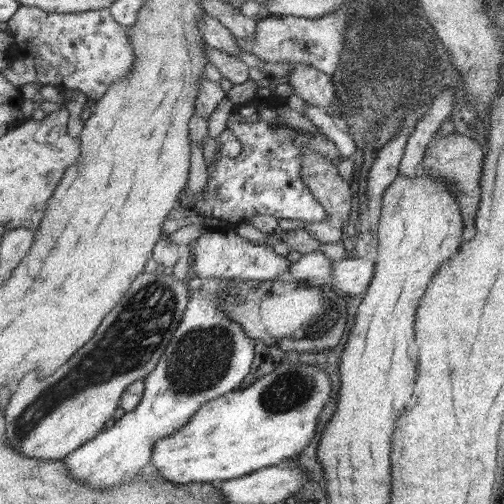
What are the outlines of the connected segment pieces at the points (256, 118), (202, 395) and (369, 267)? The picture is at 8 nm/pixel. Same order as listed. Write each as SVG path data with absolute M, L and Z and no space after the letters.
M269 96L268 102L252 101L251 105L240 106L232 111L227 128L241 142L240 154L229 157L218 153L217 148L215 163L207 166L208 178L202 196L194 197L185 187L179 196L179 206L172 209L164 221L163 232L172 234L188 224L201 224L206 229L226 224L238 225L255 214L307 223L327 220L326 209L312 196L300 178L299 136L304 133L309 149L328 157L335 165L342 156L333 141L326 136L318 137L288 126L288 122L280 118L284 103L285 99L280 96Z
M187 280L189 302L182 321L156 368L143 379L145 387L138 406L132 412L125 412L112 428L101 430L63 458L69 476L100 491L130 482L142 469L150 467L156 441L184 428L205 402L236 391L244 382L252 370L256 341L222 313L222 296L230 282L234 280Z
M377 253L359 259L344 258L331 261L332 281L337 291L348 299L364 296L374 276Z

